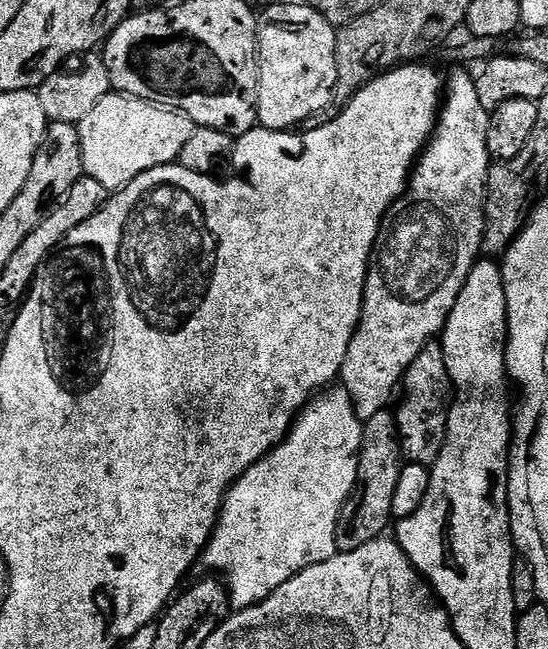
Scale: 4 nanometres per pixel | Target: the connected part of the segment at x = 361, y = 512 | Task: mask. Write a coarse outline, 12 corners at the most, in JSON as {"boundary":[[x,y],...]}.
{"boundary":[[396,421],[364,425],[360,473],[336,547],[353,552],[393,523],[402,467]]}

